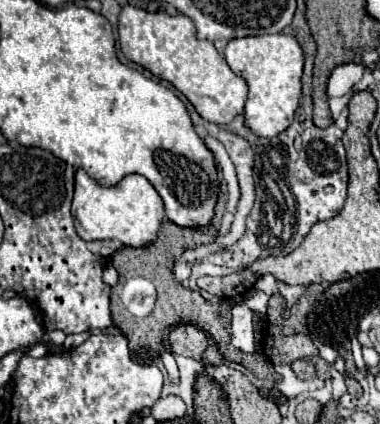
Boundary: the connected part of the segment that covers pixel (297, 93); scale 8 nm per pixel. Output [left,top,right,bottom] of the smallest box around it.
[224,33,304,137]

